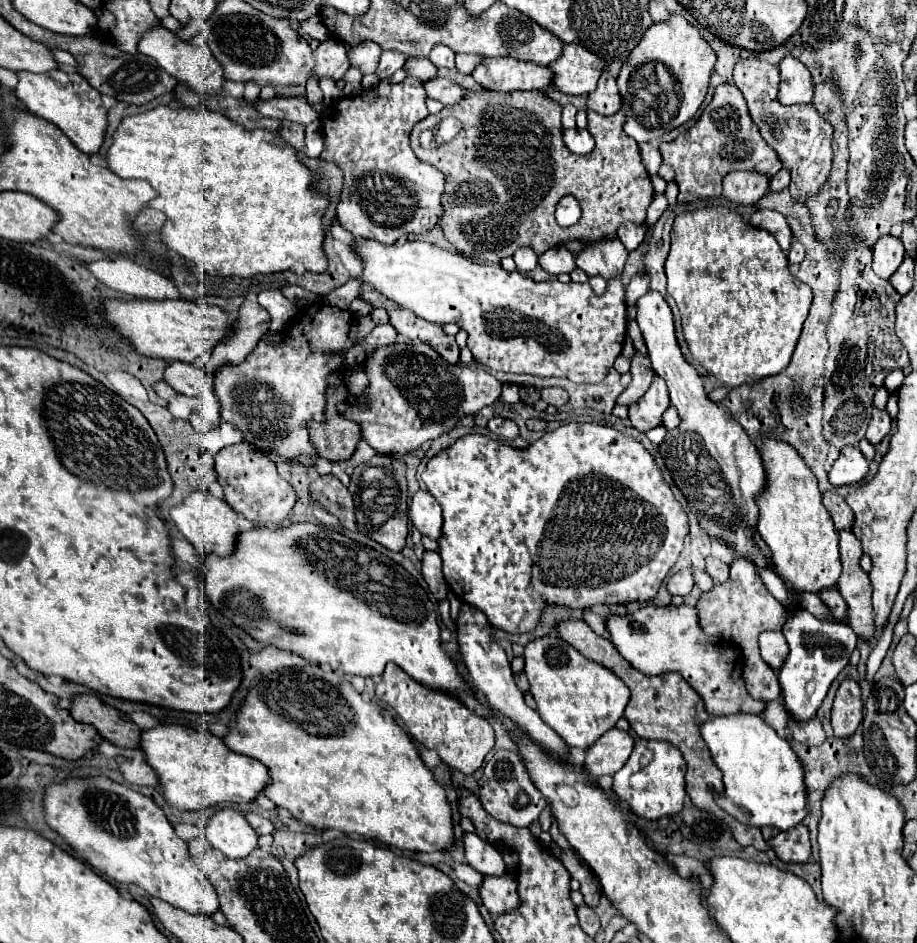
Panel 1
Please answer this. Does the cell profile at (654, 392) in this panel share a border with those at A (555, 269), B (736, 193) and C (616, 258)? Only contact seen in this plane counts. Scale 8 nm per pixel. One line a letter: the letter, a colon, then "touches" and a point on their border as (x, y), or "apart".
A: apart
B: apart
C: apart

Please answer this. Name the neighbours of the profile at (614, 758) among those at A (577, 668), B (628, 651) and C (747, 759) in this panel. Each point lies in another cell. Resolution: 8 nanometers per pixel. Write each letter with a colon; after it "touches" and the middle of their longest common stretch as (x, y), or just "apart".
A: touches (599, 737)
B: apart
C: apart

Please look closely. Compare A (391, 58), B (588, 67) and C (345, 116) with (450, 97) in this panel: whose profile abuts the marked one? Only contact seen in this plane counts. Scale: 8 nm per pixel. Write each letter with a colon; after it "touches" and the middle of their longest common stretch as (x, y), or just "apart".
A: apart
B: apart
C: touches (426, 90)

